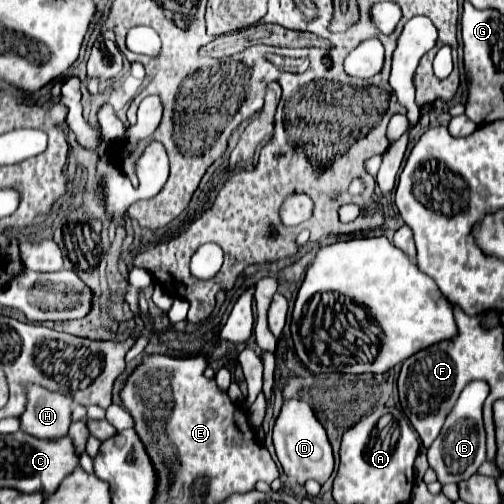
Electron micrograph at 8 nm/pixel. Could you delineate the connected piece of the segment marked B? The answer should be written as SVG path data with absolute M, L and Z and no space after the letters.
M480 380L470 382L462 390L450 416L446 418L442 434L428 448L430 468L436 472L440 484L464 482L466 478L470 478L470 474L476 474L478 466L486 460L486 434L484 434L484 424L482 424L482 404L486 396L488 396L486 382L480 382Z

